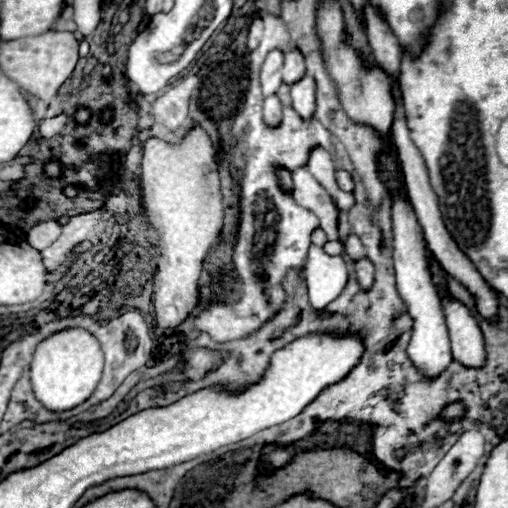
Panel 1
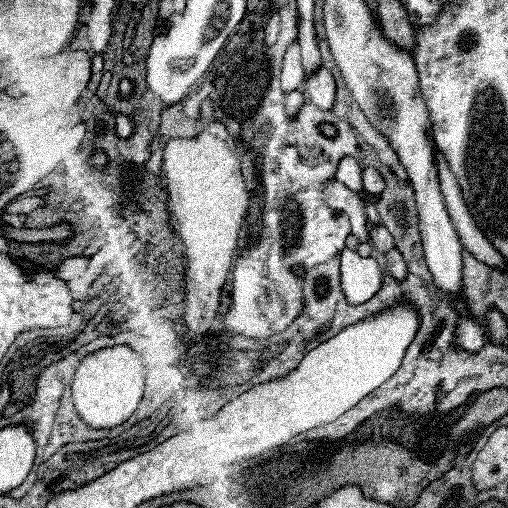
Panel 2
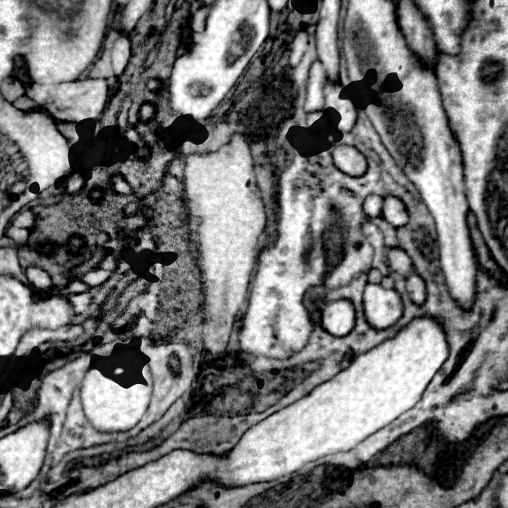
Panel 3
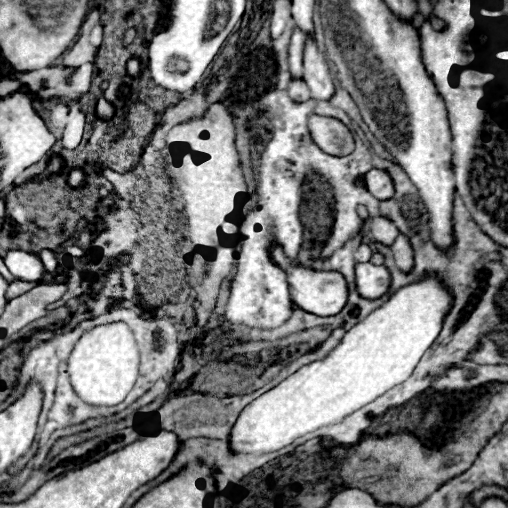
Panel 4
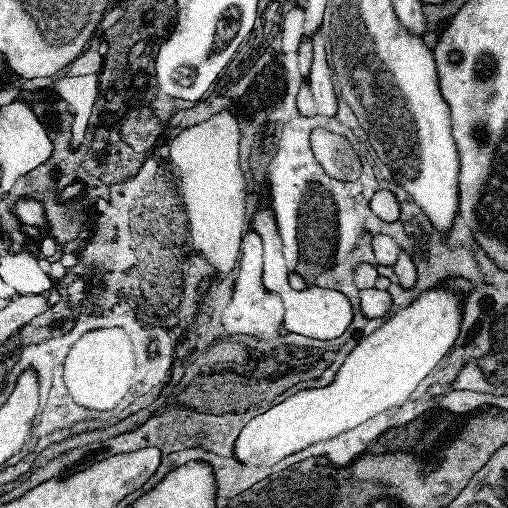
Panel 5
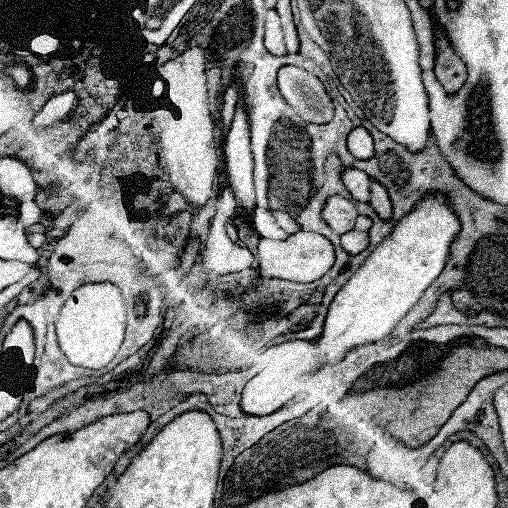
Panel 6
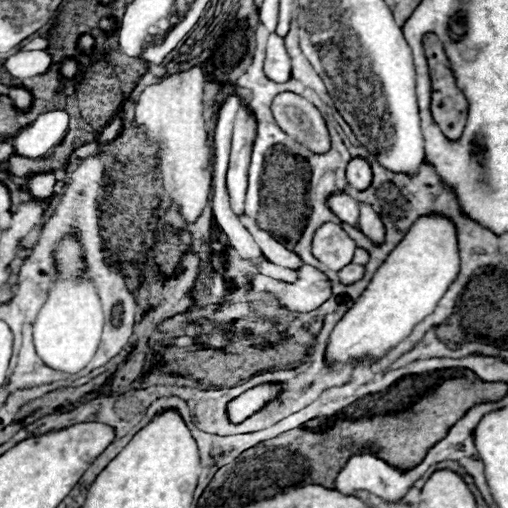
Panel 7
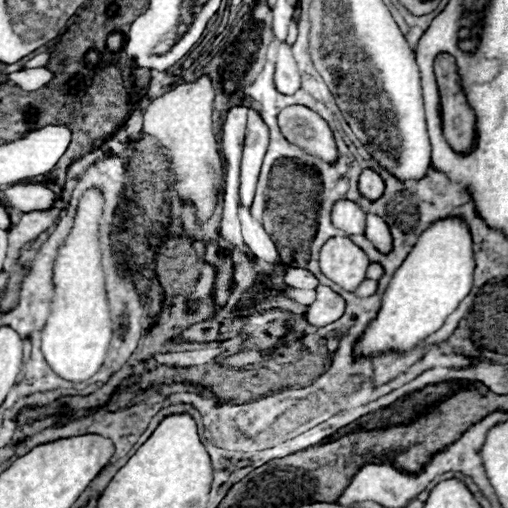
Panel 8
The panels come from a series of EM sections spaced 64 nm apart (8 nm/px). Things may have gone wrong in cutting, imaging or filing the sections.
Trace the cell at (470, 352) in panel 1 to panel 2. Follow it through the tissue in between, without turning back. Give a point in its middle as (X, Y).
(500, 331)

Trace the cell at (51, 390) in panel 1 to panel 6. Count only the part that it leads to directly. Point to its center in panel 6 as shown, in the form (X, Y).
(90, 330)

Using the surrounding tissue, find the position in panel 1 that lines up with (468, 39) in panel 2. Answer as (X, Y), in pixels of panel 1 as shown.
(451, 46)

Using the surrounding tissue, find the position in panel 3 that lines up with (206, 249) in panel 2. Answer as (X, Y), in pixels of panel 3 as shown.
(224, 276)

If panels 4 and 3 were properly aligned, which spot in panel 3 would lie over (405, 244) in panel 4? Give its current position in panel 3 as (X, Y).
(420, 270)

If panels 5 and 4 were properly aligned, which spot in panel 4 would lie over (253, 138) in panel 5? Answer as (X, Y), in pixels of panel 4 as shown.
(247, 119)

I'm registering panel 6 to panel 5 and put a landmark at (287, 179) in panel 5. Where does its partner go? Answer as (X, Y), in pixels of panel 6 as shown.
(258, 124)

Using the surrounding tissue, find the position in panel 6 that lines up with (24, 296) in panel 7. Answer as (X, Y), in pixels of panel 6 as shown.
(46, 286)

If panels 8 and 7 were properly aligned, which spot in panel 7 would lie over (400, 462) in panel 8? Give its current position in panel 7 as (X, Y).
(393, 445)

